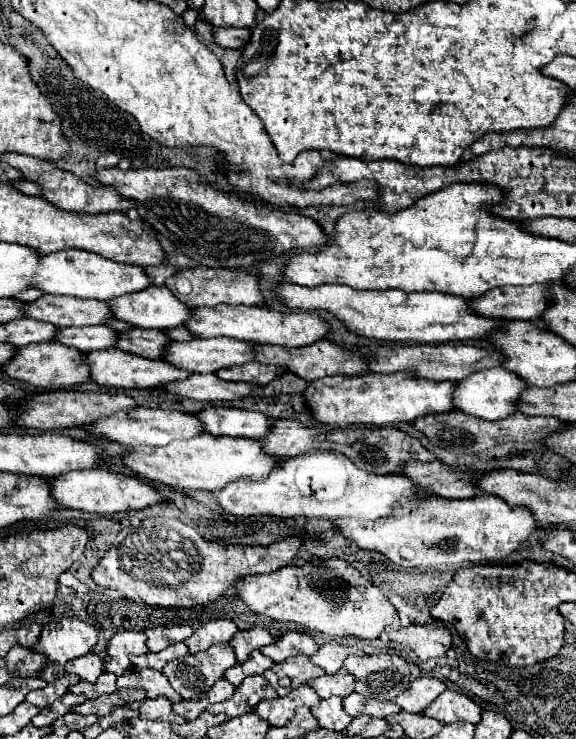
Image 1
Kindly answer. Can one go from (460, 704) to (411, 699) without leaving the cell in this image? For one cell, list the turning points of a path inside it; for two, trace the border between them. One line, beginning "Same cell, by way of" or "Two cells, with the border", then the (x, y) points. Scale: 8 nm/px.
Two cells, with the border (423, 714), (423, 711), (426, 711), (426, 708), (445, 689), (448, 689)

